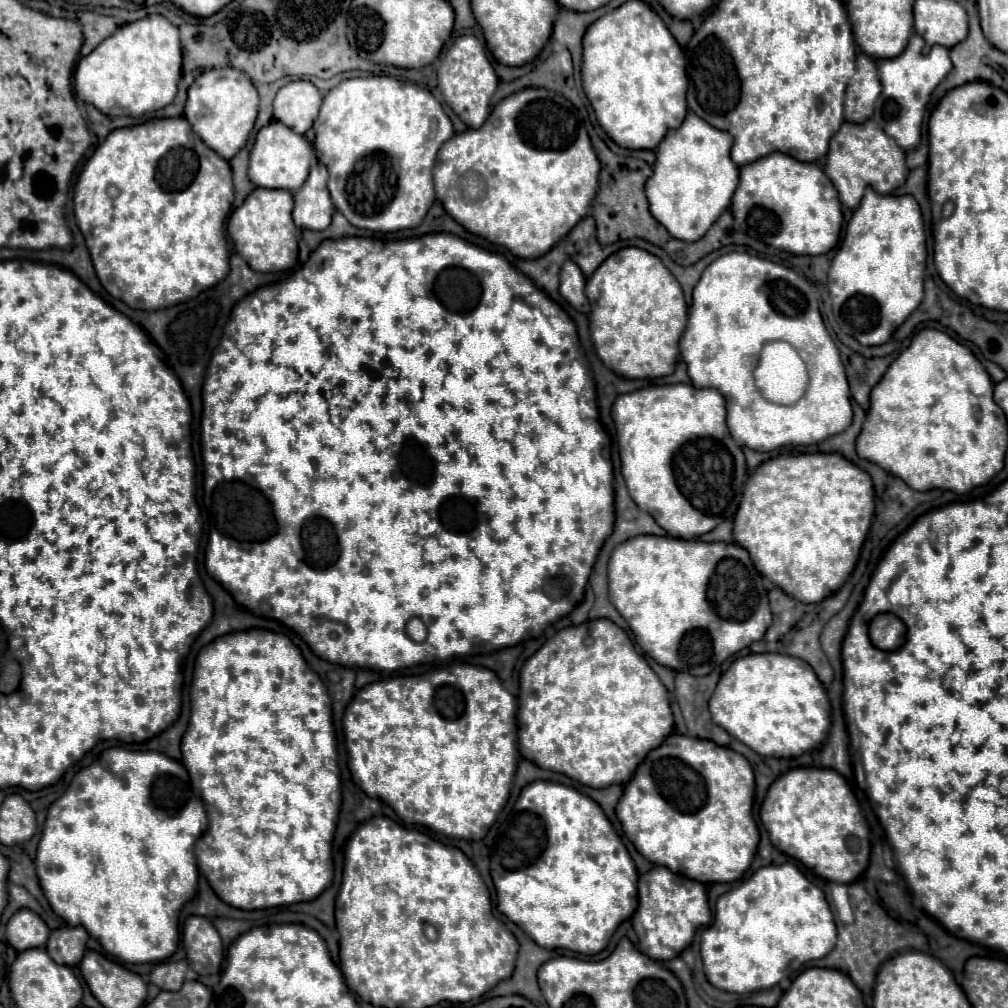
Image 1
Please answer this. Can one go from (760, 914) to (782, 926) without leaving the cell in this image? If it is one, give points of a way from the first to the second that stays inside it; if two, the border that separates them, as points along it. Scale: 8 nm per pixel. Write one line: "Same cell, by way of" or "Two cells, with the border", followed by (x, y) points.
Same cell, by way of (776, 930)

